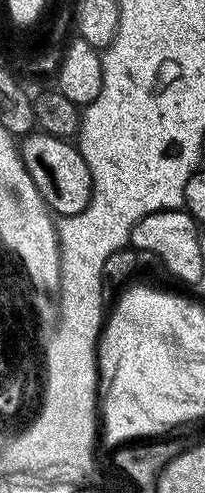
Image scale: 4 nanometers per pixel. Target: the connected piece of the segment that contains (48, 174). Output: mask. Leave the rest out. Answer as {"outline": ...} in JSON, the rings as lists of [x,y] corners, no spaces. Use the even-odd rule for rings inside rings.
{"outline":[[[32,131],[21,140],[19,153],[51,214],[64,218],[87,209],[93,193],[93,181],[84,157],[73,142],[43,131]]]}

